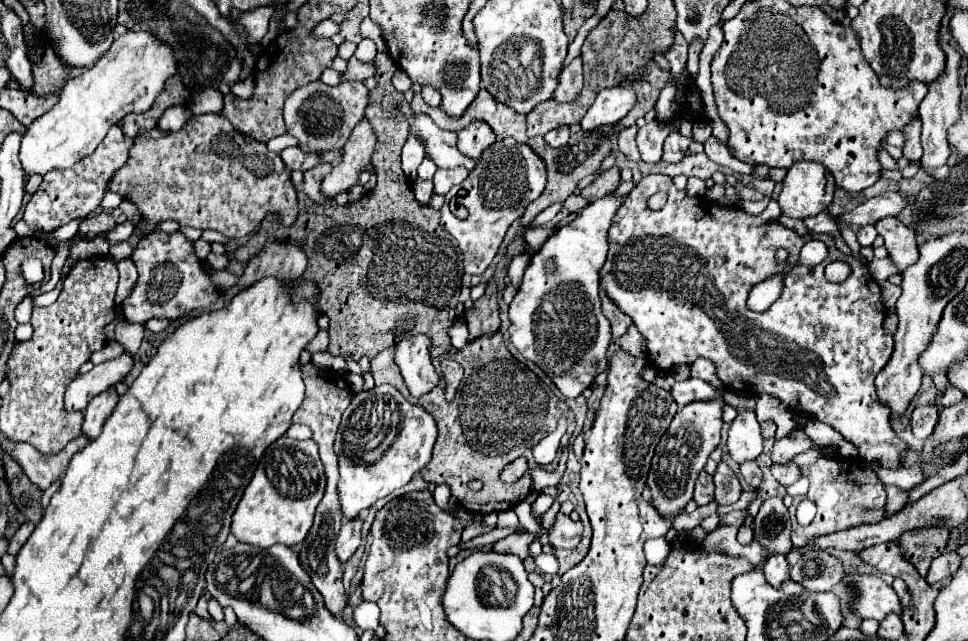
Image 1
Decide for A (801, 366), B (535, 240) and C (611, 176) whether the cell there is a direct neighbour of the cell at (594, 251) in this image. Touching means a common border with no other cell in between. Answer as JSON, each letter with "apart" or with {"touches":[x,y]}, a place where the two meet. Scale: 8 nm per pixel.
{"A":{"touches":[608,241]},"B":{"touches":[543,243]},"C":{"touches":[601,197]}}

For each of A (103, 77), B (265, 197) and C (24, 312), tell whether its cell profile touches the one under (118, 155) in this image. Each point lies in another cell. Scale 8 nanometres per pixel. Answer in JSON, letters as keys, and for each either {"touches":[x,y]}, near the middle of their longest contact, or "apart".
{"A":{"touches":[86,156]},"B":{"touches":[119,167]},"C":"apart"}

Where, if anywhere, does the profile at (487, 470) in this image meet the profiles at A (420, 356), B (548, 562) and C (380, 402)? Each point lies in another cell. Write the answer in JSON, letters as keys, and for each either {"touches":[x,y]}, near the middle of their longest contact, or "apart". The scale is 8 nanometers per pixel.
{"A":{"touches":[398,371]},"B":"apart","C":{"touches":[422,409]}}

